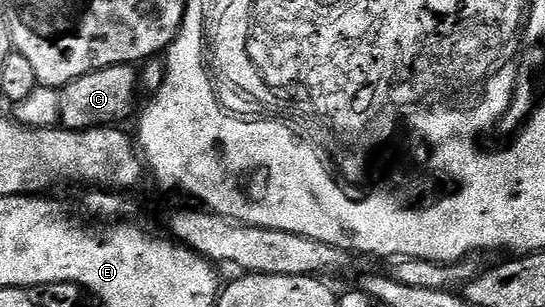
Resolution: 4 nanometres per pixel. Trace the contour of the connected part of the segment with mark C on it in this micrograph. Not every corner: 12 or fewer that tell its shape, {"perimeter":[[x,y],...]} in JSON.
{"perimeter":[[134,66],[91,71],[59,91],[66,129],[113,127],[133,113]]}

